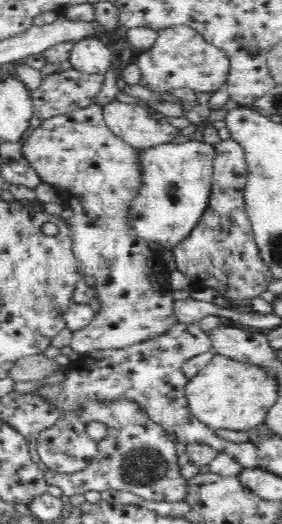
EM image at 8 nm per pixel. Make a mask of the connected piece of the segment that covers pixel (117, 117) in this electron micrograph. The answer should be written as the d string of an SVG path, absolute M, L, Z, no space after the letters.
M111 103L103 110L107 127L126 142L139 150L166 144L177 136L178 129L164 119L156 120L139 104Z

